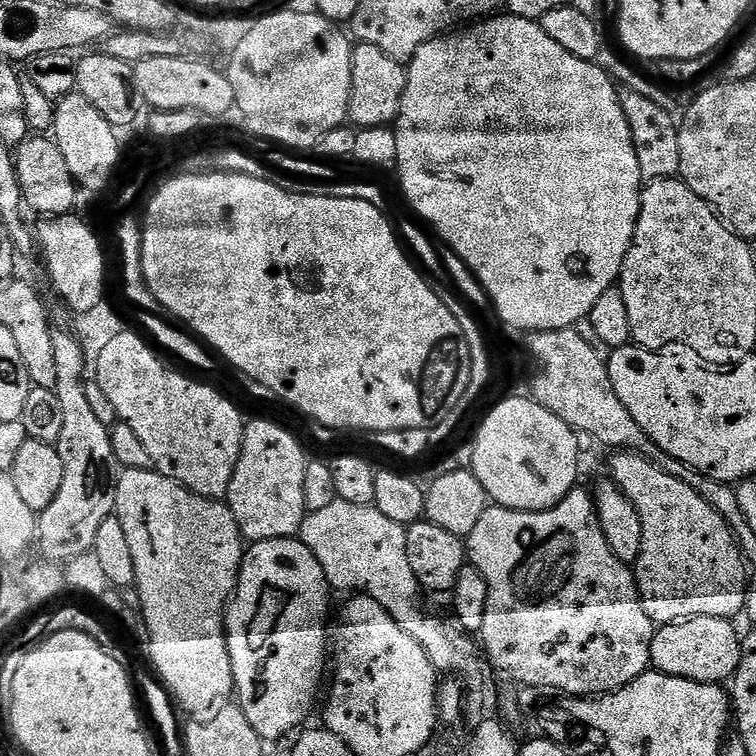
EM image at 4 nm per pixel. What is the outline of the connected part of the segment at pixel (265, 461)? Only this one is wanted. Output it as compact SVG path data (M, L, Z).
M269 422L252 424L248 430L248 437L241 442L243 451L238 458L238 466L234 470L234 478L230 478L230 486L226 503L228 509L240 527L240 535L245 541L257 540L287 540L299 533L306 515L304 499L302 498L302 482L306 475L306 448L305 445L297 447L289 440L280 427L274 428Z

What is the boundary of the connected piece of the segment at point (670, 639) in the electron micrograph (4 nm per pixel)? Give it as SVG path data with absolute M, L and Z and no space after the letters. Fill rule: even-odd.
M695 616L689 620L675 620L673 624L659 625L650 646L651 667L667 676L686 678L703 684L723 685L731 681L736 675L742 655L742 636L741 633L736 633L732 624L735 623L731 619L722 616Z

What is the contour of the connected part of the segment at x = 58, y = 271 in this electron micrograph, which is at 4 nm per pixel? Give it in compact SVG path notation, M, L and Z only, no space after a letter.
M73 214L44 218L39 222L40 229L35 229L34 236L39 251L40 248L44 251L44 264L57 294L73 308L73 313L95 313L106 298L106 287L100 282L100 252L97 252L96 241L89 236L87 228L76 222Z

